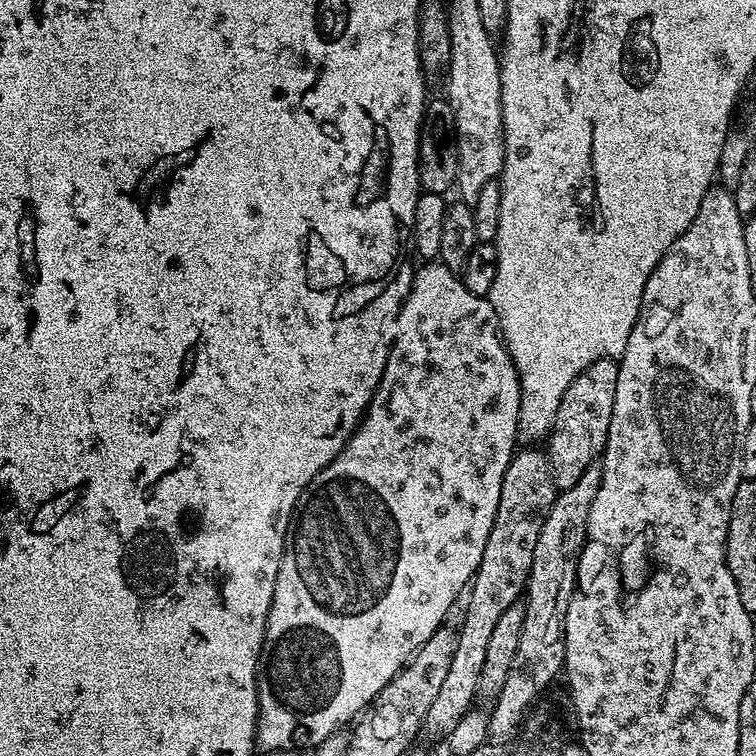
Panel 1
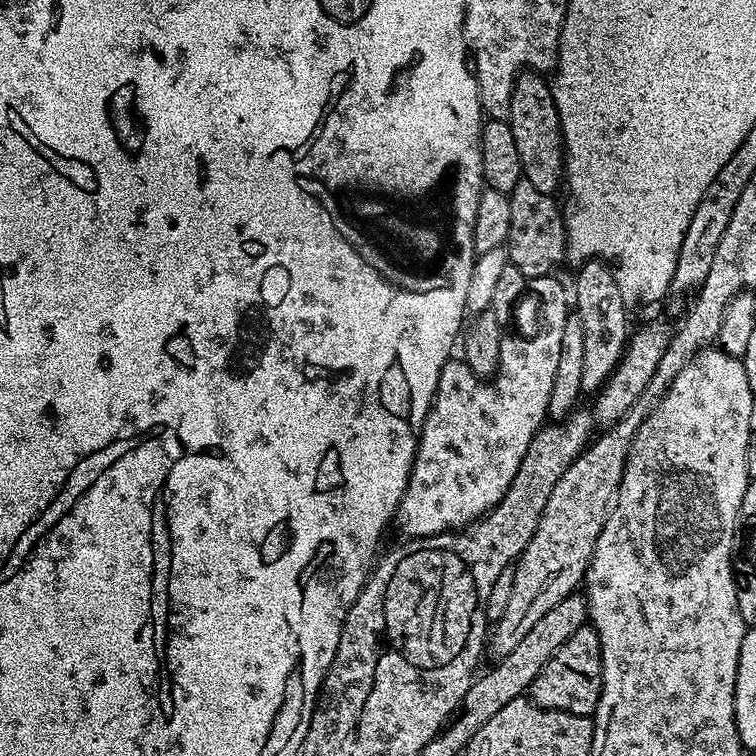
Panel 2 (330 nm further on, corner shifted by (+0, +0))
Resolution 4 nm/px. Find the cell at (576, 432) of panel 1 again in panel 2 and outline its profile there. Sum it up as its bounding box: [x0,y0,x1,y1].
[574,258,630,394]

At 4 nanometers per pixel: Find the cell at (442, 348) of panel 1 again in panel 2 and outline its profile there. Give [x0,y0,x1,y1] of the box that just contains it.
[394,274,570,537]

